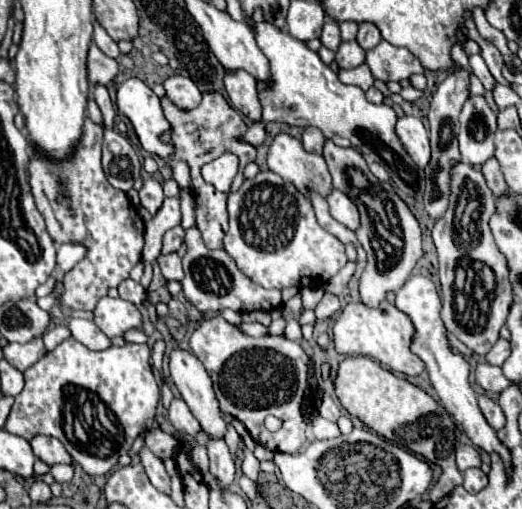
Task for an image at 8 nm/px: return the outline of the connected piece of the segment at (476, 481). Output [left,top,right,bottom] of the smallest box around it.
[463,469,487,493]

